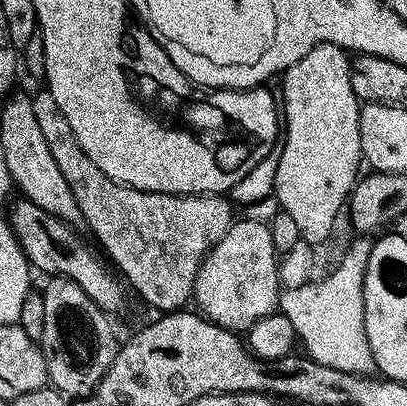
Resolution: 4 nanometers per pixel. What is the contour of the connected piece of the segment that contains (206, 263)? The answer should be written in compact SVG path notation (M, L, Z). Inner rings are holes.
M235 221L224 237L202 259L194 281L193 305L199 306L197 309L201 311L207 322L215 322L218 326L235 332L248 331L250 326L256 324L262 317L268 317L279 309L279 259L272 244L272 232L267 223Z

